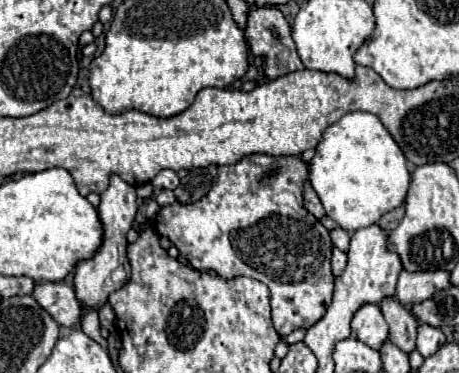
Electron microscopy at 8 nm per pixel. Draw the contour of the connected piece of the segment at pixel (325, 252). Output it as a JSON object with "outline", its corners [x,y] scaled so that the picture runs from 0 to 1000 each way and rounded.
{"outline":[[[547,413],[529,429],[495,445],[477,445],[468,499],[425,547],[377,542],[355,552],[333,590],[333,611],[351,638],[373,643],[390,681],[425,718],[468,729],[486,751],[512,740],[542,740],[573,756],[590,777],[595,874],[612,901],[634,895],[647,879],[673,885],[695,863],[721,815],[725,794],[725,729],[721,729],[721,638],[704,601],[678,579],[660,552],[656,499],[669,483],[669,440],[647,418],[577,418]]]}

